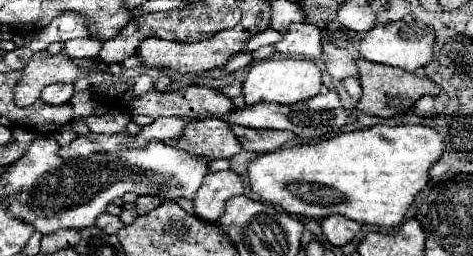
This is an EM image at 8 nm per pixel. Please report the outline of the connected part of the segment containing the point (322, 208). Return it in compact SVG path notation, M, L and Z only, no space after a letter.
M371 126L345 132L331 140L303 146L283 146L271 154L261 154L249 164L249 182L263 200L281 206L287 214L305 218L327 218L341 214L359 224L395 228L405 218L415 196L429 184L429 170L445 150L443 138L429 126Z

